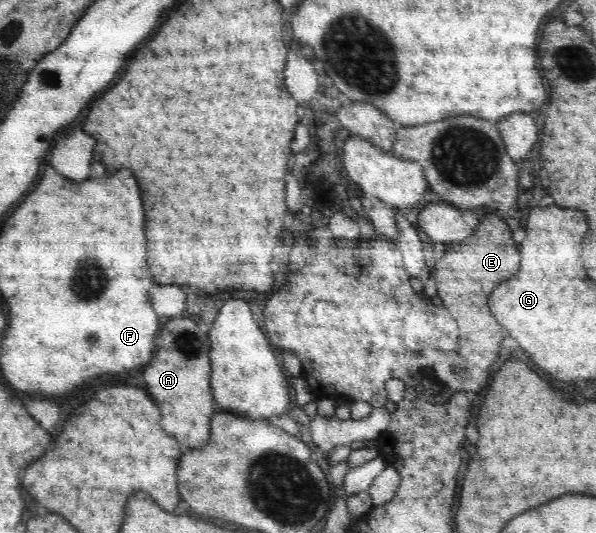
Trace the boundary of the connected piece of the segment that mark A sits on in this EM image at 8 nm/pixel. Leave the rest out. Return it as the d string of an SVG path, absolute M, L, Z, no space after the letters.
M182 314L165 320L155 355L144 370L146 390L162 412L164 430L190 448L206 446L210 438L210 420L217 410L210 388L210 339L200 330L201 325Z

